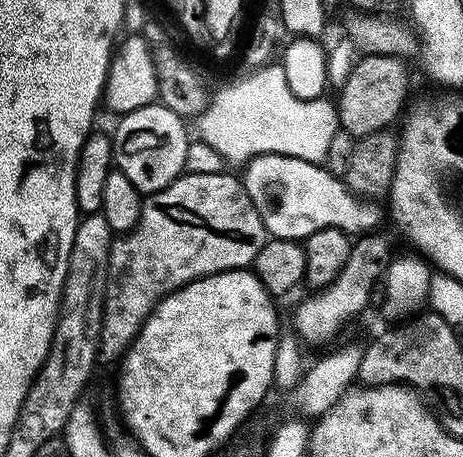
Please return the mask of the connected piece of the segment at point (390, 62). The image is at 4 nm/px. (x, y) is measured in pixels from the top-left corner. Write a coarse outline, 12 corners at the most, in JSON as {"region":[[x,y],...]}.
{"region":[[363,54],[337,92],[339,128],[387,130],[407,106],[405,58]]}

